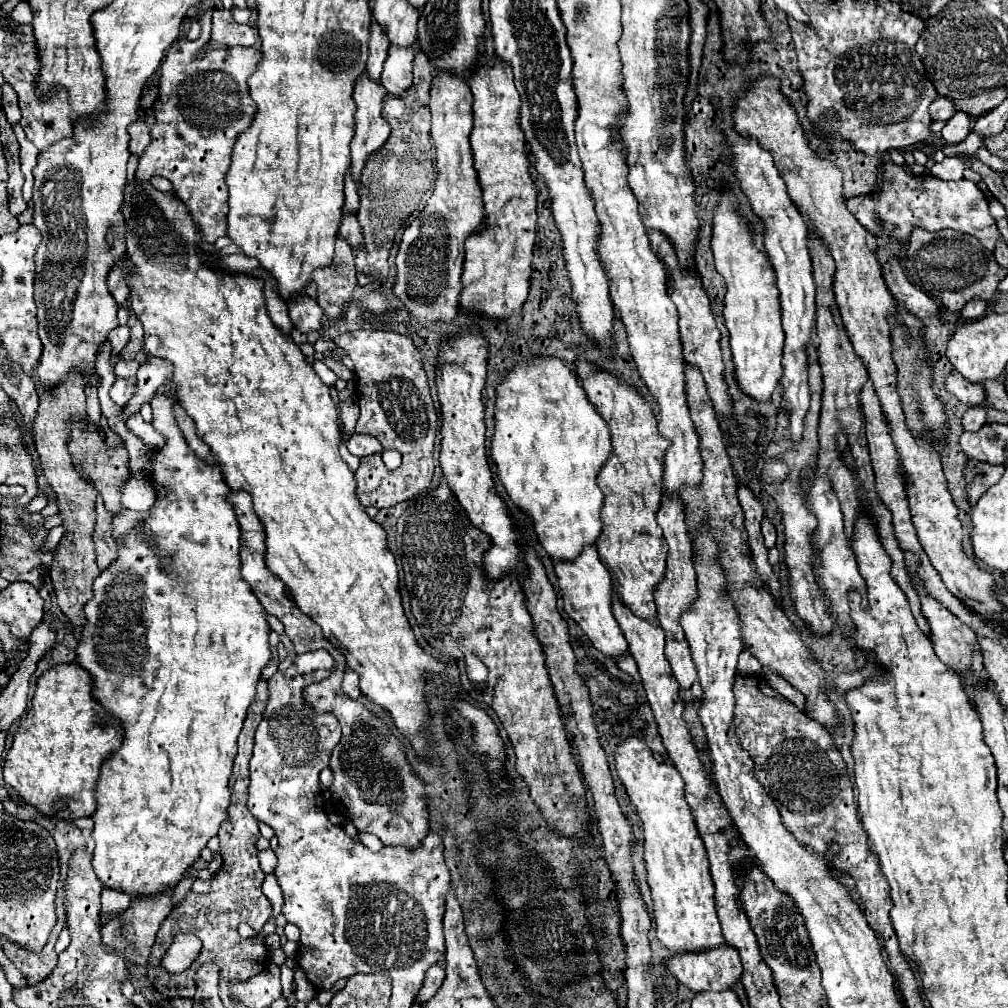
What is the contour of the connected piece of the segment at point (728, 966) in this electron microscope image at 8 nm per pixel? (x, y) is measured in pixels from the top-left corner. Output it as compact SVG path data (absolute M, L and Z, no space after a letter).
M724 945L698 955L674 955L668 961L670 973L696 993L732 989L742 977L742 963L736 949Z

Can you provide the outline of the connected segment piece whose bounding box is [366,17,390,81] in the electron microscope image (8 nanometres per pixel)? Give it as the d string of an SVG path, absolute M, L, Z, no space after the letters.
M372 17L372 25L370 25L368 43L370 43L370 57L368 57L368 67L366 69L368 69L368 75L374 81L380 81L382 63L386 61L386 51L390 47L390 41L388 41L386 31L376 23L374 17Z

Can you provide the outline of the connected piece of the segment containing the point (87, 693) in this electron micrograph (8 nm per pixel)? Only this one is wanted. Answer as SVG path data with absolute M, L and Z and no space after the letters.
M78 663L54 665L42 673L36 681L32 707L18 721L12 747L4 759L4 781L14 787L24 803L36 807L42 815L52 819L90 817L96 811L94 791L100 777L100 767L108 755L116 753L122 745L122 733L118 733L118 727L112 727L106 721L102 705L98 705L94 699L90 679L92 675Z

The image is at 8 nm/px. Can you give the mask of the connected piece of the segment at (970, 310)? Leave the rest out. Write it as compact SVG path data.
M974 297L964 305L964 309L960 313L966 319L980 319L984 315L984 311L986 311L986 301L980 297Z

